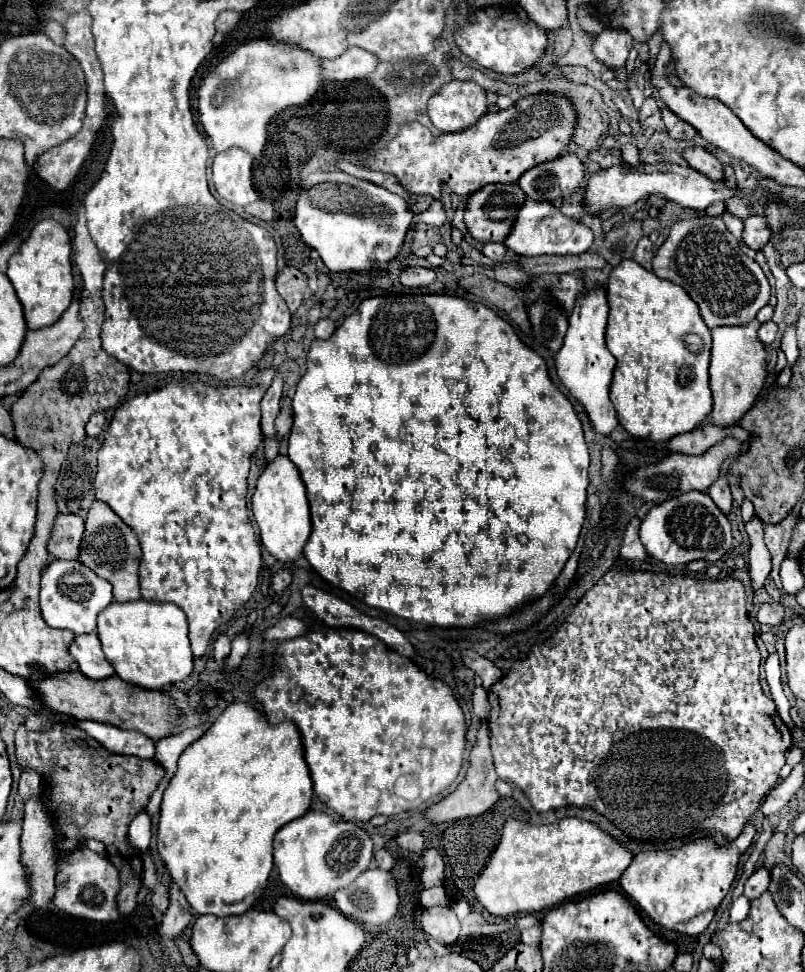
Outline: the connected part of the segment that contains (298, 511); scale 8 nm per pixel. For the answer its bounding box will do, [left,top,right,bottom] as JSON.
[252,454,310,562]

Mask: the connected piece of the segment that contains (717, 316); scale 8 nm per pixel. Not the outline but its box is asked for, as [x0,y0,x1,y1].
[654,216,770,328]

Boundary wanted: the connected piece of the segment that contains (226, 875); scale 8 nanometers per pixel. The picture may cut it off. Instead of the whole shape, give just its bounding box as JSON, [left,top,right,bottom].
[158,702,312,918]

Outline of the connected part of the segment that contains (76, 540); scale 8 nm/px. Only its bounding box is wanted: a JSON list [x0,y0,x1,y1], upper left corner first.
[48,514,84,560]

